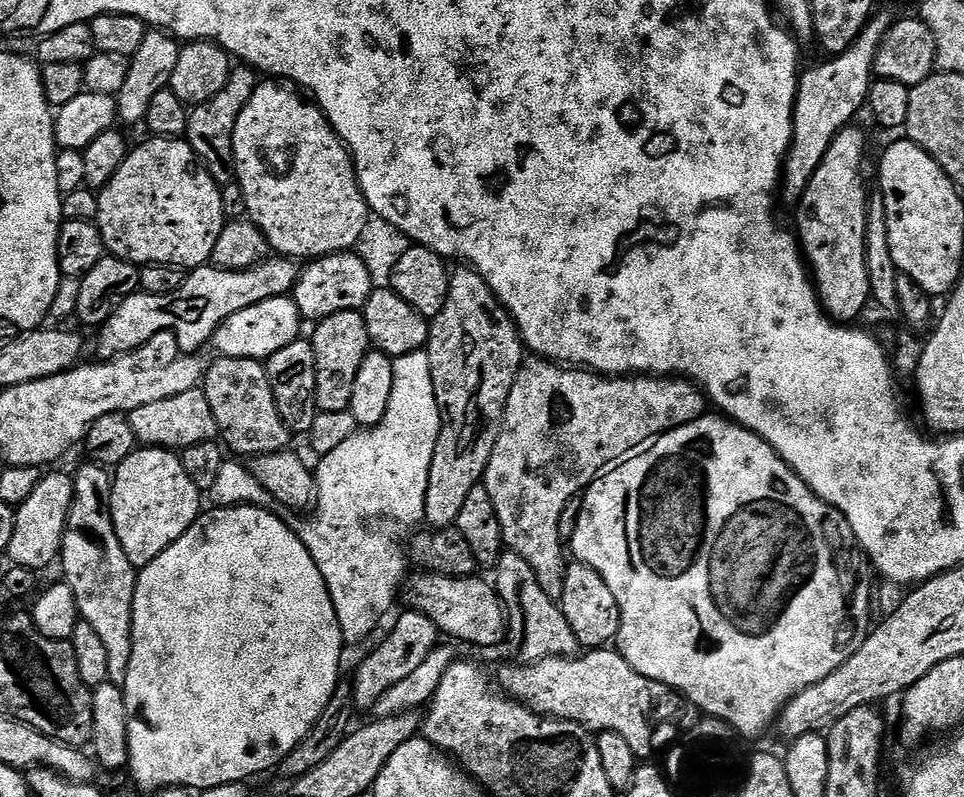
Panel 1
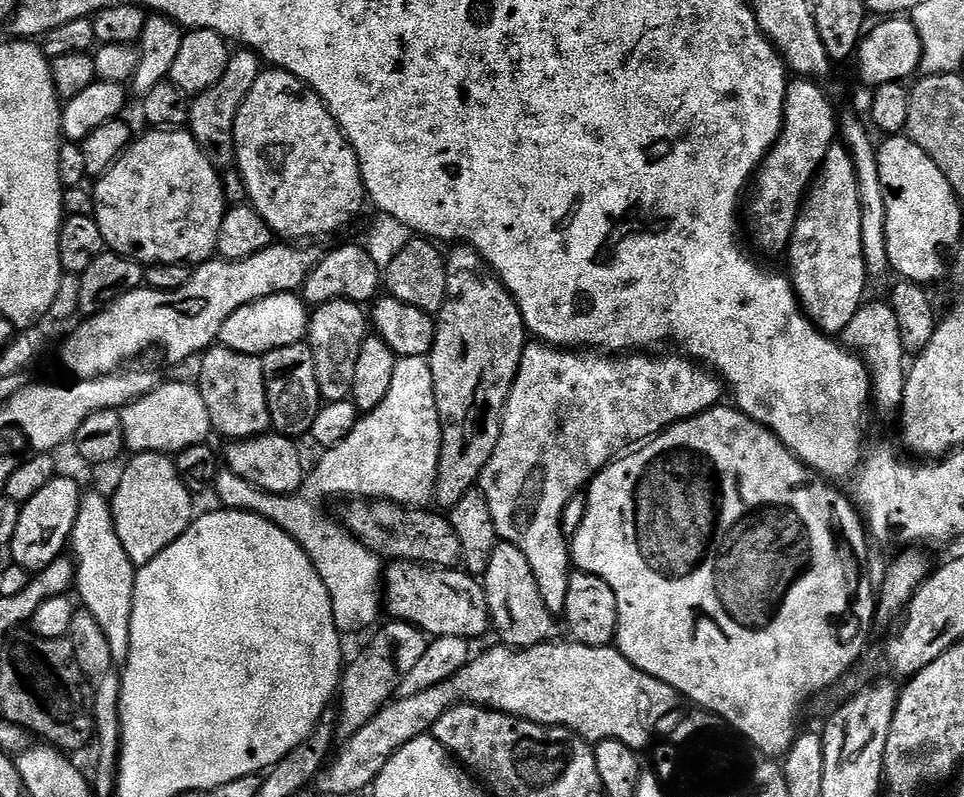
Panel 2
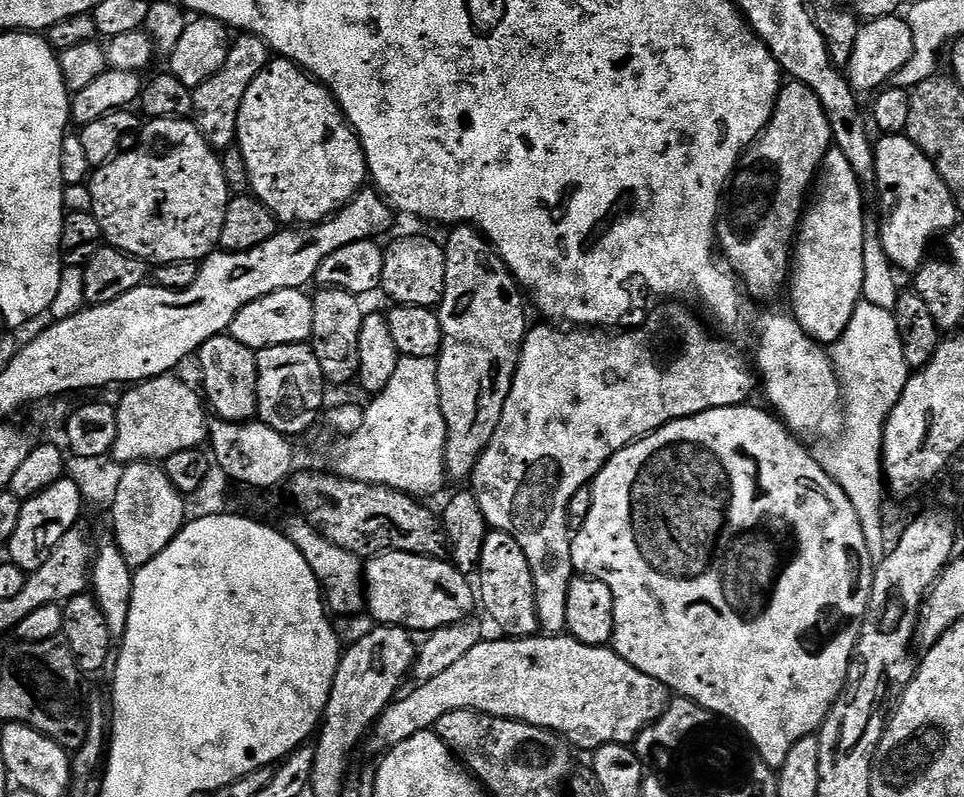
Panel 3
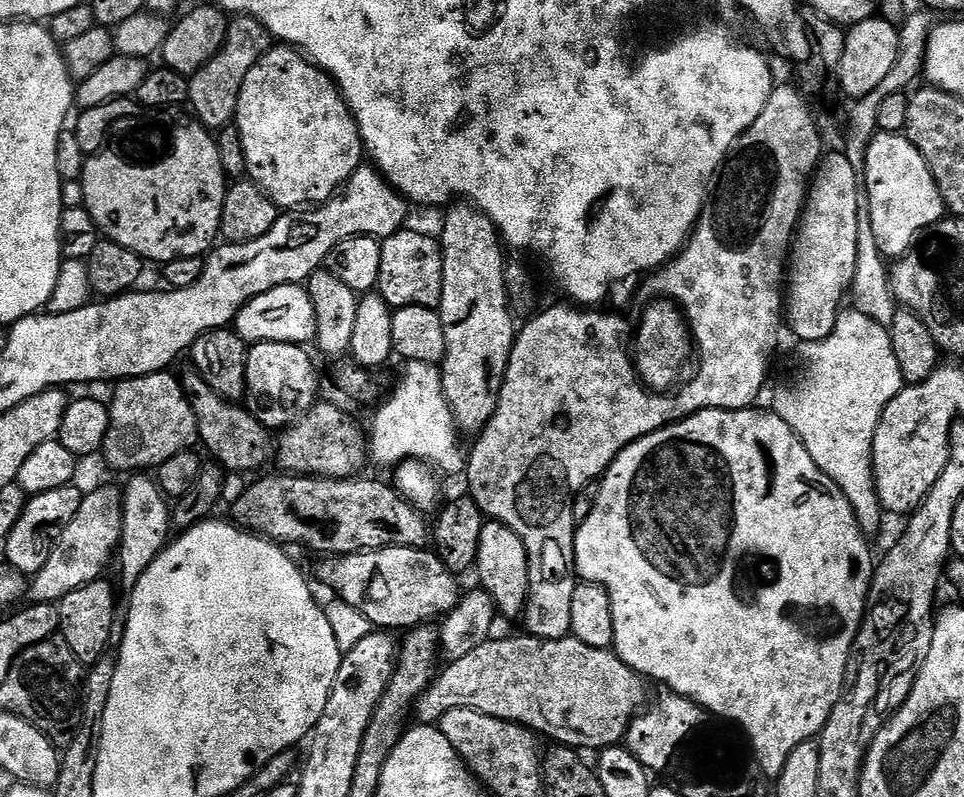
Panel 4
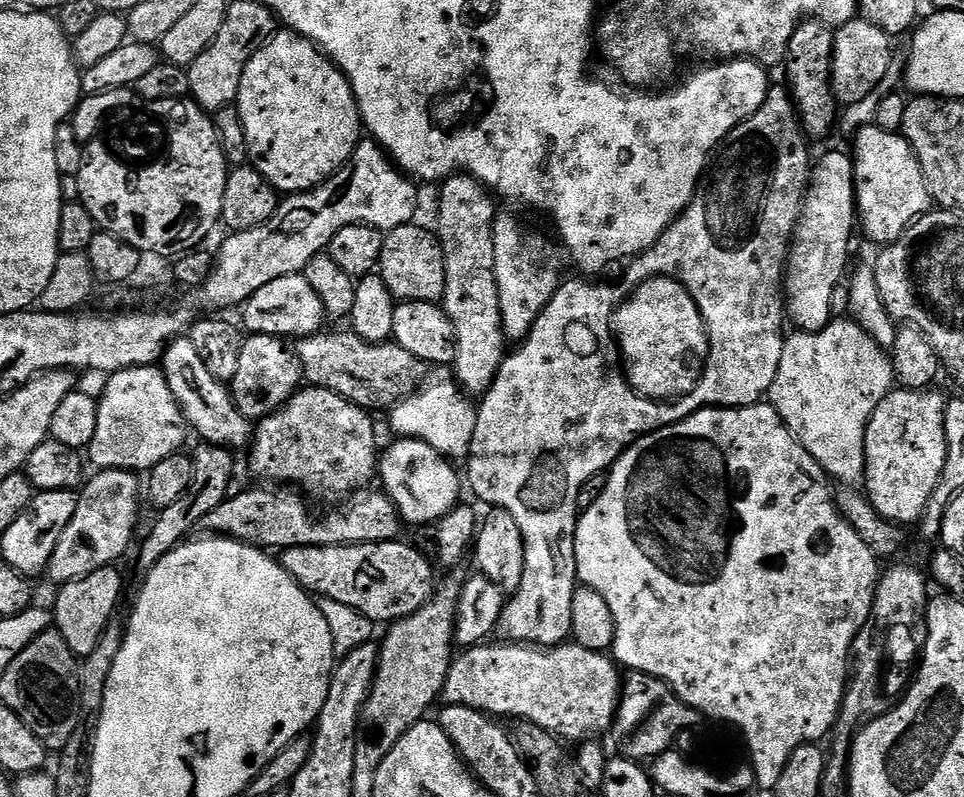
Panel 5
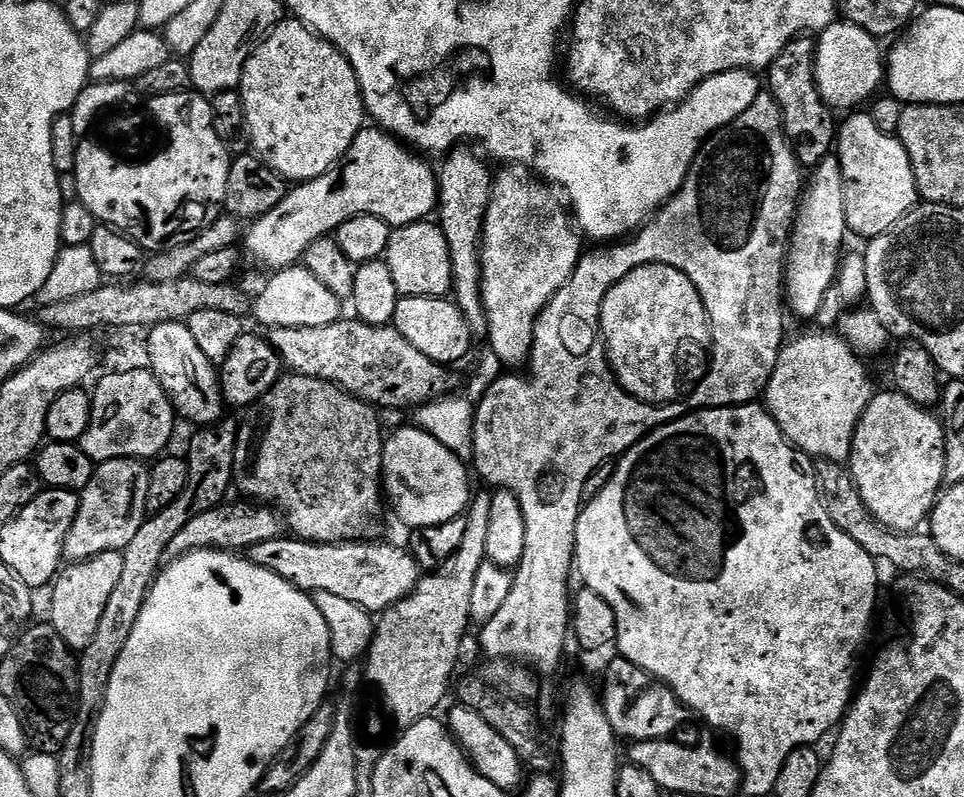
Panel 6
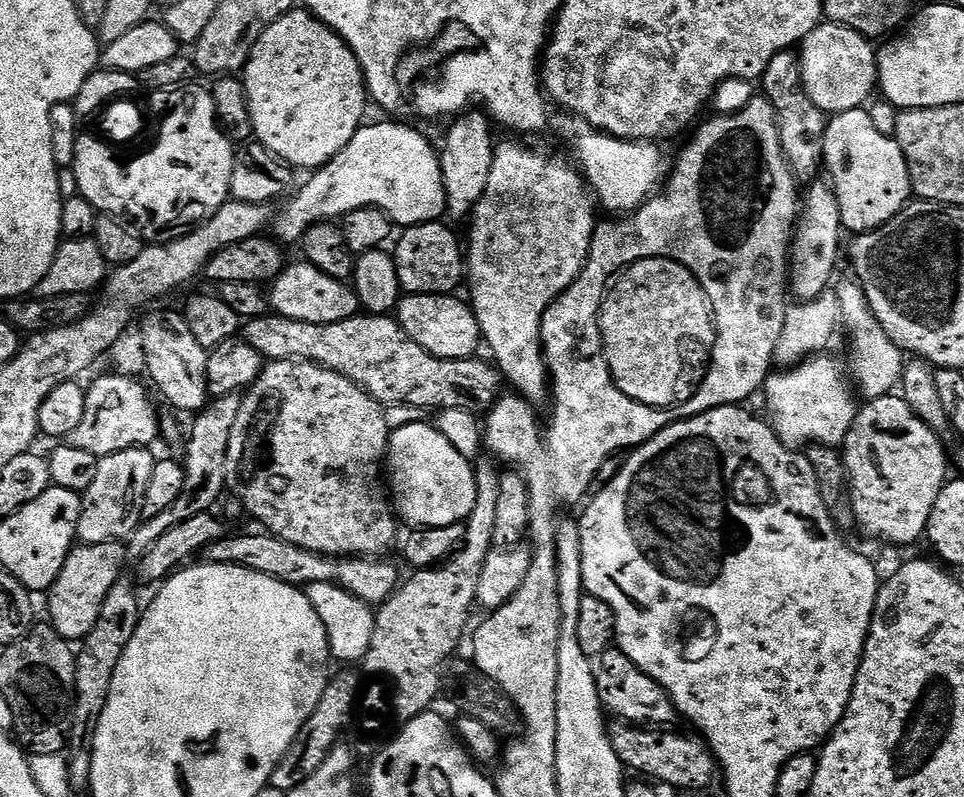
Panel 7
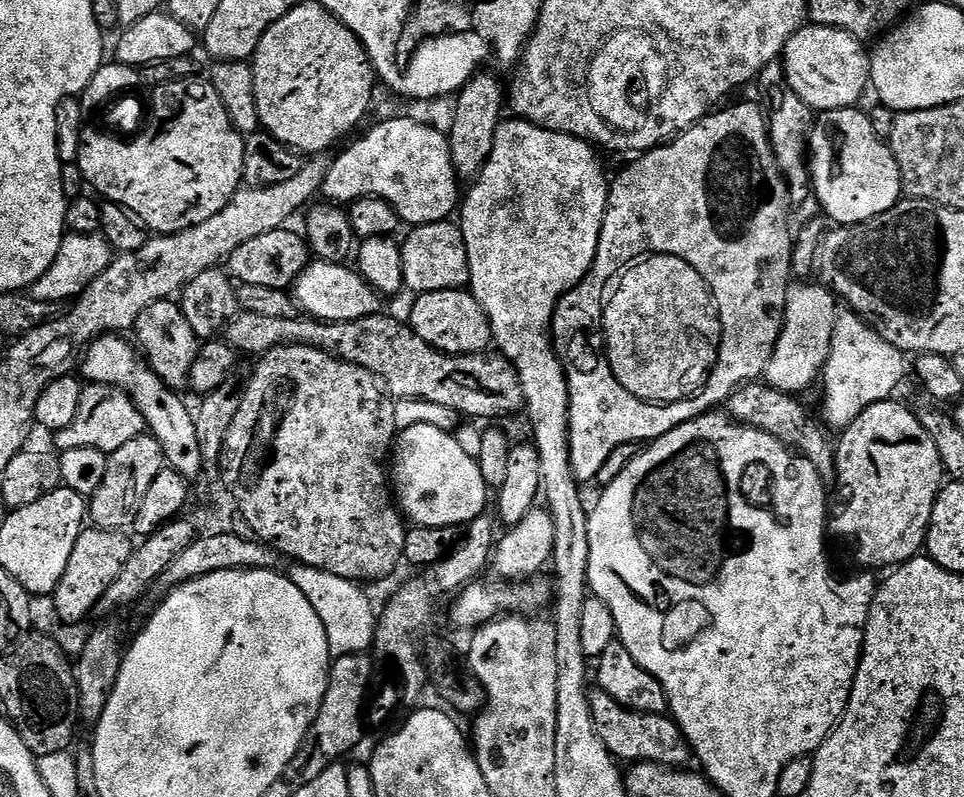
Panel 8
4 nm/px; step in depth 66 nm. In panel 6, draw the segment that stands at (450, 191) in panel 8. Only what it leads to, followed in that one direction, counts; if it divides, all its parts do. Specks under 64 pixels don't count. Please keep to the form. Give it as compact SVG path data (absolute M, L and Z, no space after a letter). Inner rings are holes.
M365 127L352 139L350 150L326 174L313 180L297 183L289 191L287 198L270 214L260 217L247 229L248 252L264 268L279 270L299 265L304 258L304 252L319 240L331 237L342 222L355 216L373 216L384 220L392 229L401 228L407 224L418 224L429 219L428 216L437 211L438 190L436 189L436 172L427 164L423 155L405 146L395 136L389 136L383 130L375 127Z

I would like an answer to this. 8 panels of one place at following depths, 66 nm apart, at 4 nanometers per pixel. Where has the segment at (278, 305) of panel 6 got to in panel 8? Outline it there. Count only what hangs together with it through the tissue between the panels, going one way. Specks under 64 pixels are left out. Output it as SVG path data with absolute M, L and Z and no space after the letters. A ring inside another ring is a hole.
M313 259L294 285L296 307L317 322L337 324L377 315L382 297L363 280L355 267L347 263L331 264Z

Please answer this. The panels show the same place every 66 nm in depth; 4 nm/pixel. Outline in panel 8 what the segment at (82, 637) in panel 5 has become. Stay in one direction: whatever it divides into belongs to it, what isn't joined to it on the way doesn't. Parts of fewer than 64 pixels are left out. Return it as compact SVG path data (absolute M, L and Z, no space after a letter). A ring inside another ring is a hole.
M95 526L85 527L80 533L78 542L74 542L74 554L70 554L70 566L66 566L66 574L62 574L62 582L58 582L52 596L61 625L83 625L88 612L90 616L102 594L106 594L110 582L122 574L122 566L126 566L126 558L130 558L134 547L133 541L124 536L127 535L123 531L111 532Z

